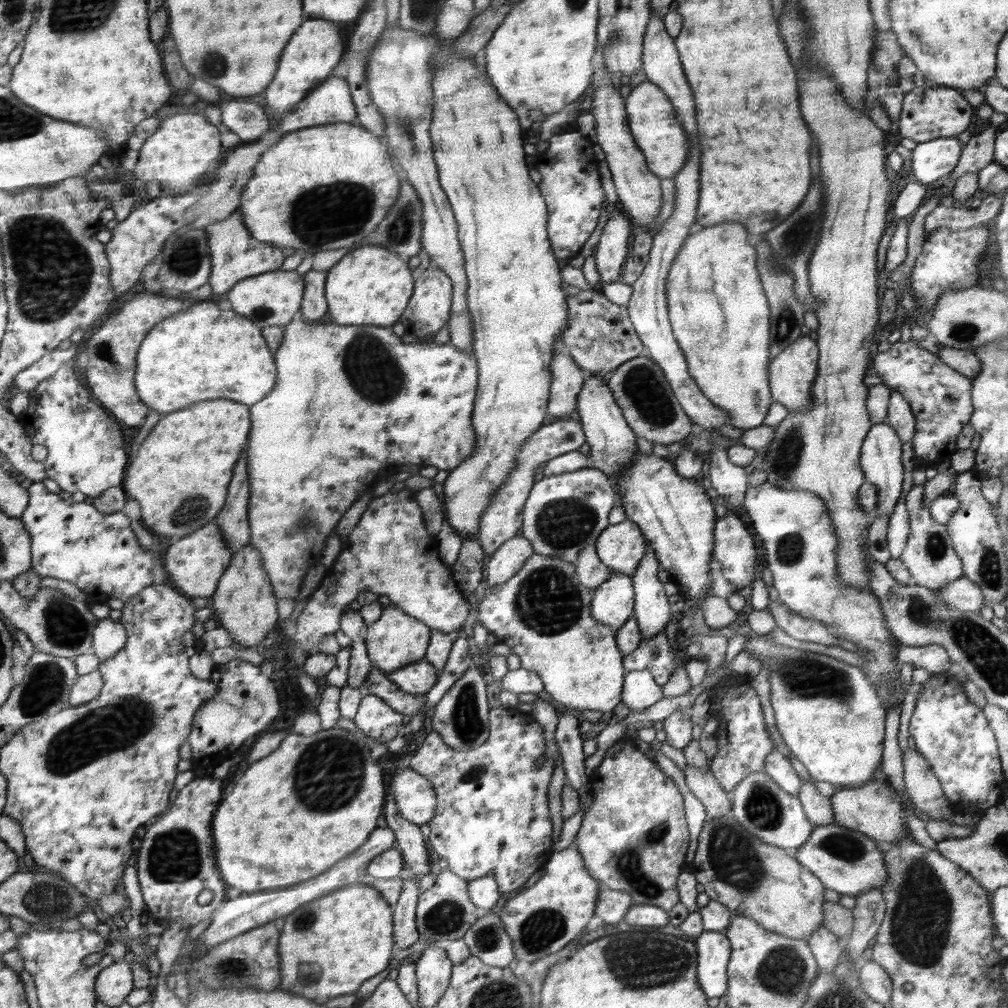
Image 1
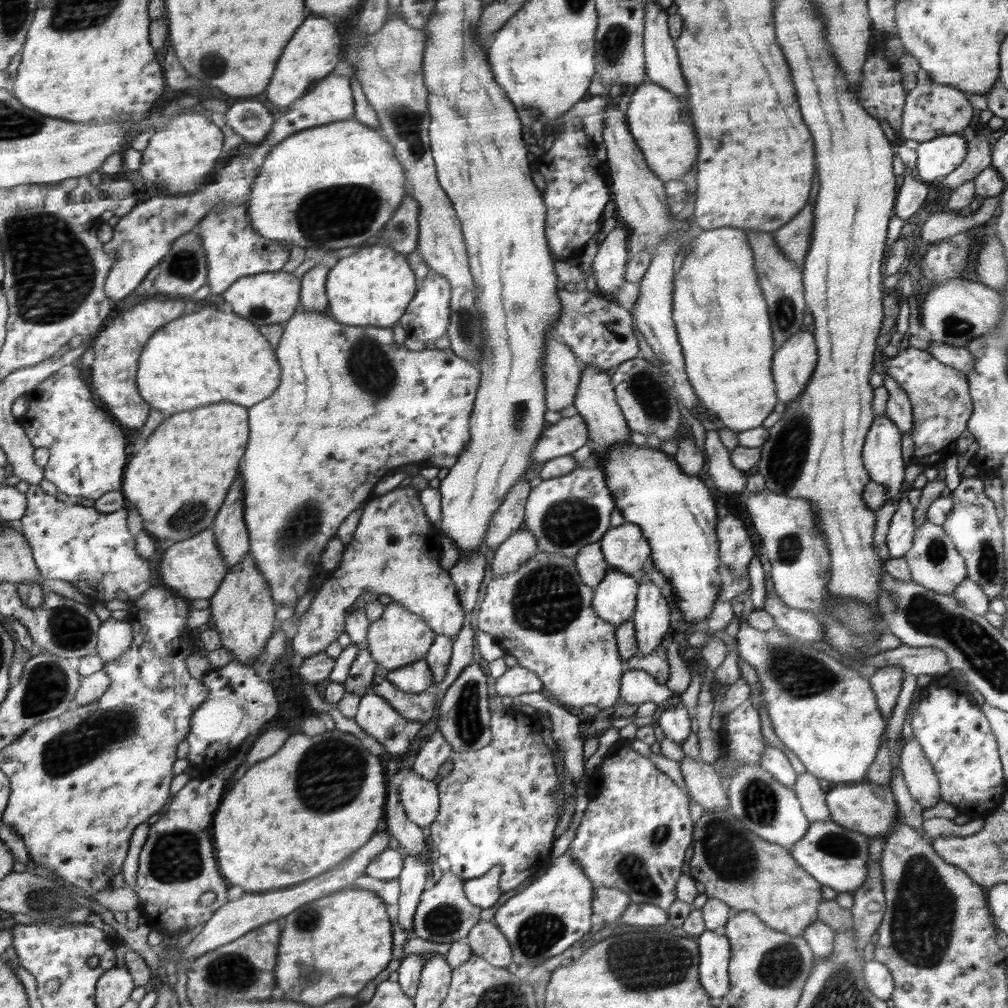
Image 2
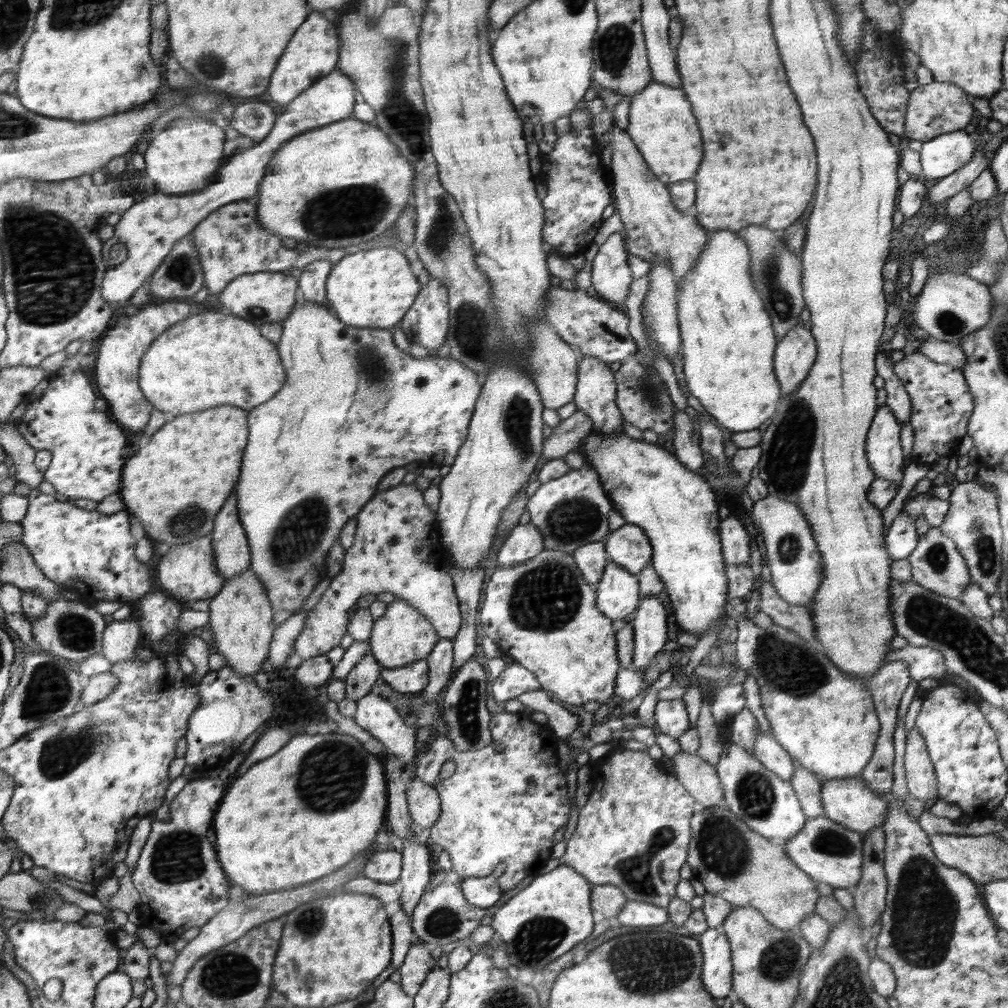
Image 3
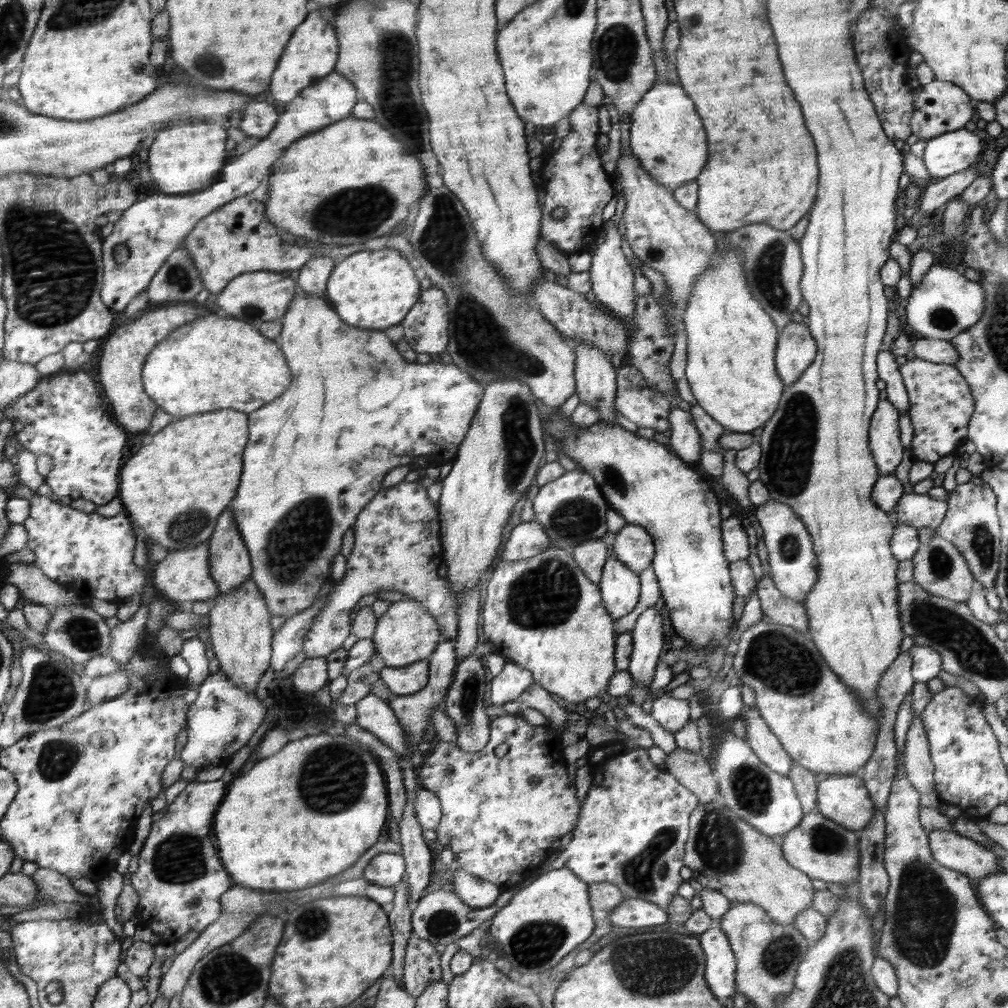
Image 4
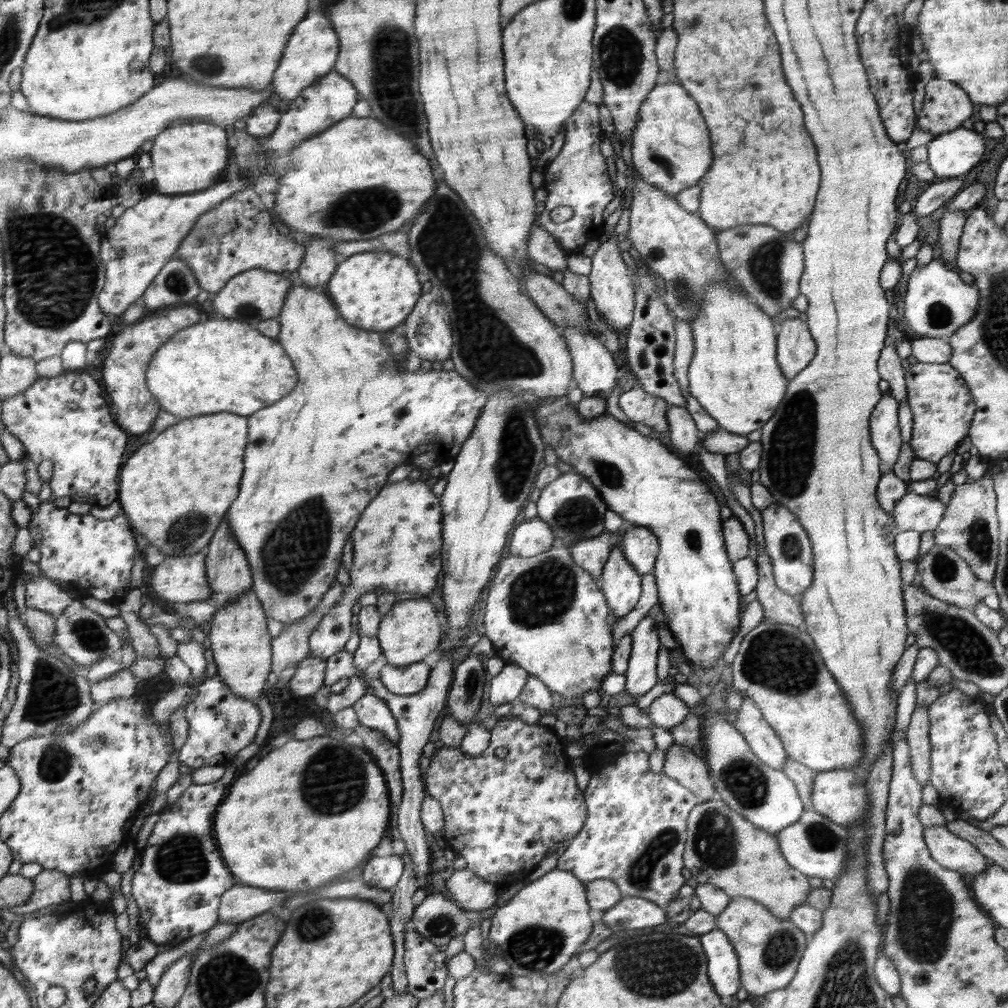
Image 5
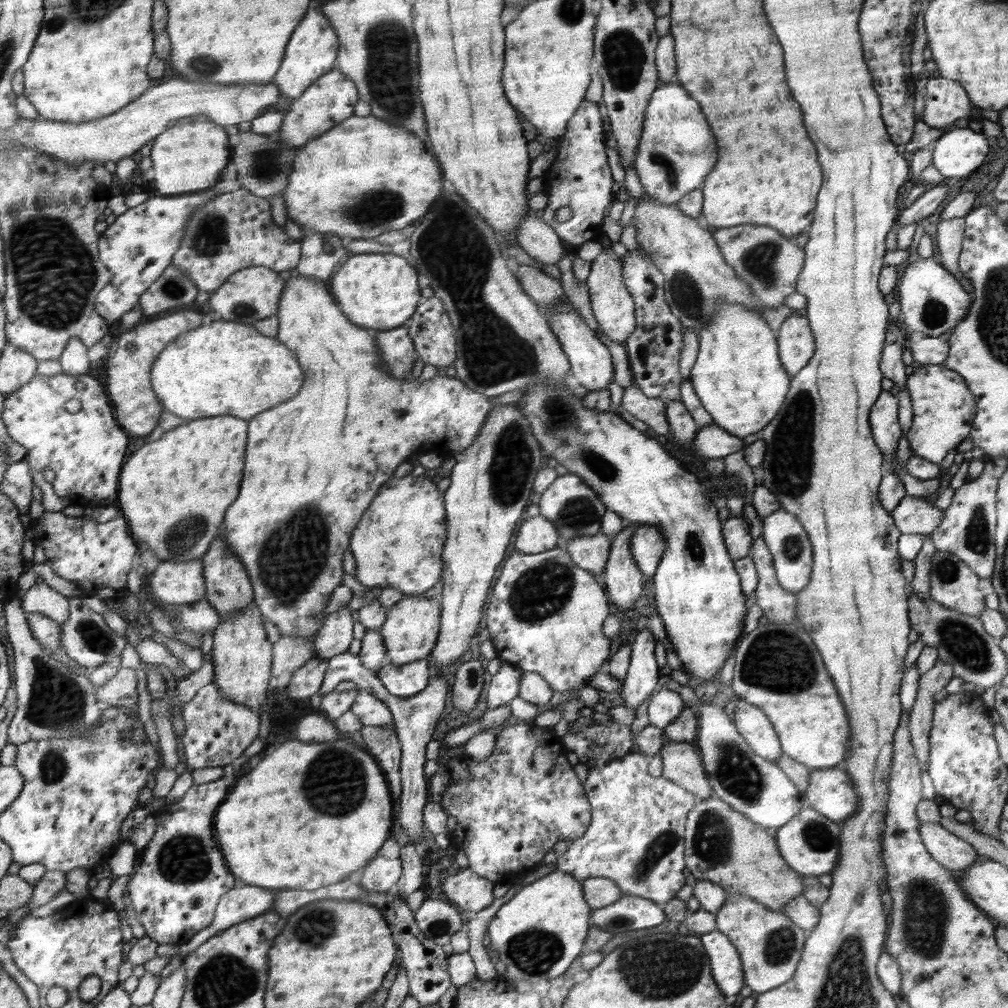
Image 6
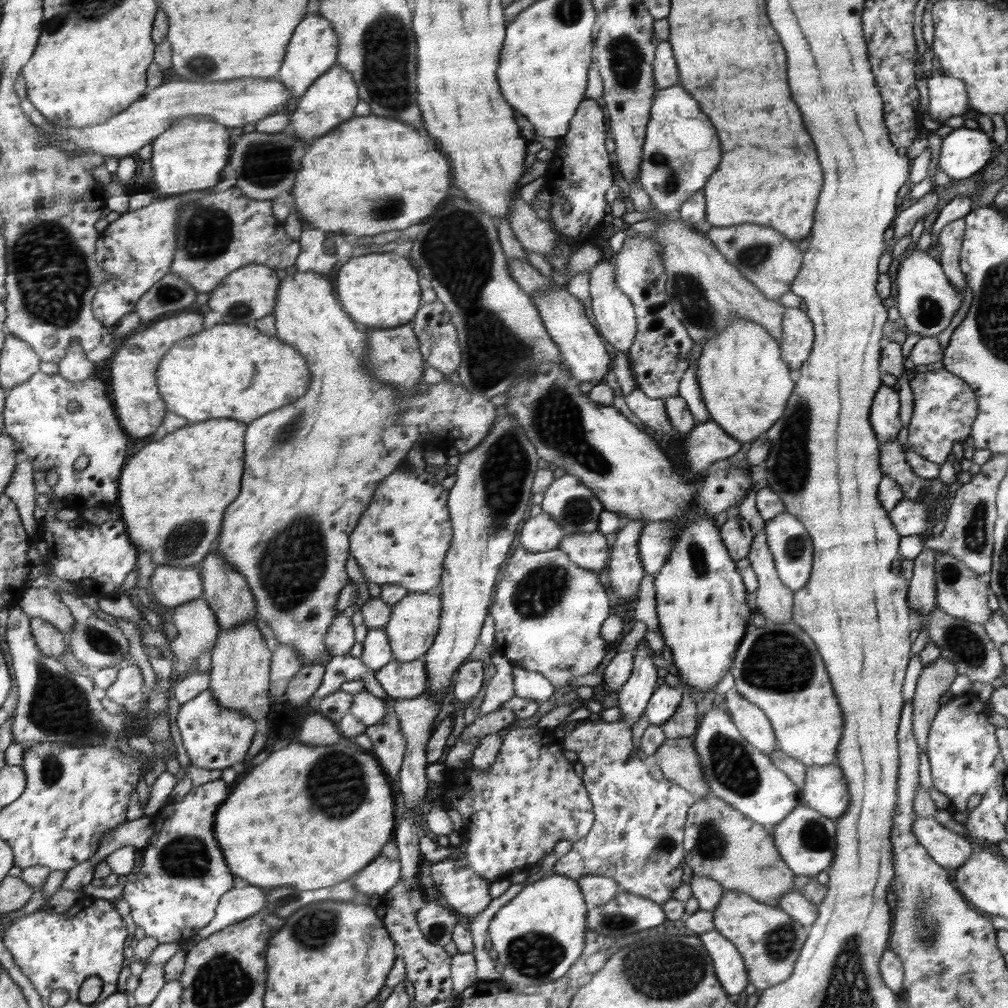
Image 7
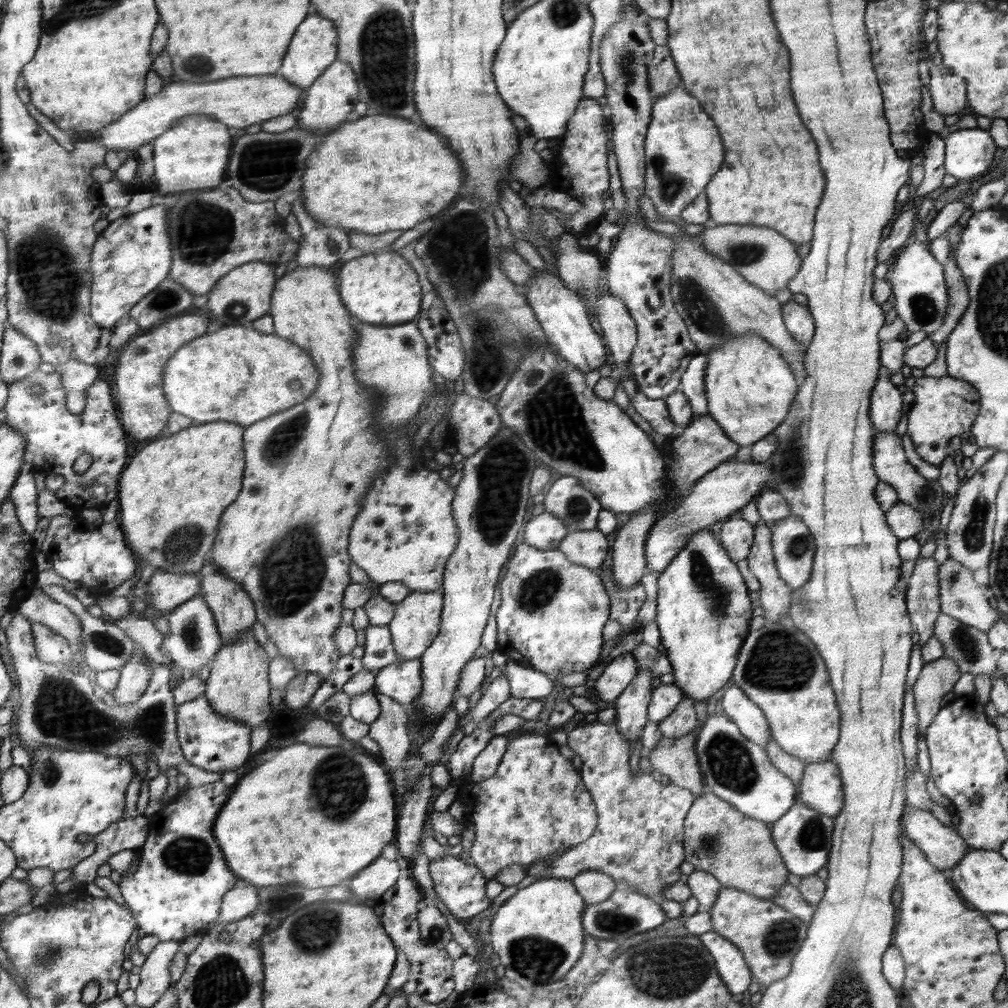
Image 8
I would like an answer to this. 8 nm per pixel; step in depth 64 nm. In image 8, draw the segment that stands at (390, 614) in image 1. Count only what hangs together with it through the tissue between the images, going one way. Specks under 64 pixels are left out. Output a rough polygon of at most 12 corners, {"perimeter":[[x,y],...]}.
{"perimeter":[[411,591],[387,625],[401,659],[437,639],[443,593]]}

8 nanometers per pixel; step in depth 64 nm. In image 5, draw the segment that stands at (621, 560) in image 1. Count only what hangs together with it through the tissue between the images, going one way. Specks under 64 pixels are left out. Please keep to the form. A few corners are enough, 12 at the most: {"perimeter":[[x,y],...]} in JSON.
{"perimeter":[[627,525],[614,538],[641,575],[653,573],[660,544],[652,531]]}

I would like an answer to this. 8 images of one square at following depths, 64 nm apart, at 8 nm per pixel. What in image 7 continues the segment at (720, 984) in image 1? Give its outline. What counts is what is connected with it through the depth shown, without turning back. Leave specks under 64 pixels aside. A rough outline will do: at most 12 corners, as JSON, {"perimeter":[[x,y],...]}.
{"perimeter":[[716,929],[699,935],[726,994],[749,985],[738,949]]}

